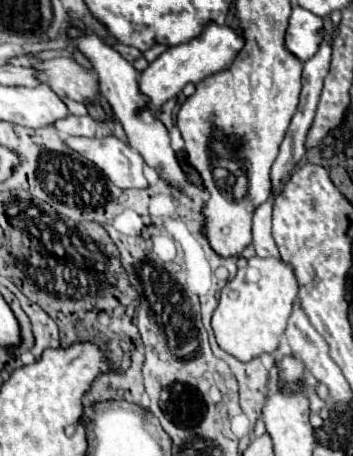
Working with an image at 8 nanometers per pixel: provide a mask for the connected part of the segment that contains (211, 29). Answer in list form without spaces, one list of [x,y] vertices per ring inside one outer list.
[[[209,24],[205,32],[189,42],[171,46],[167,52],[163,52],[155,62],[151,62],[139,76],[139,90],[149,98],[149,106],[153,110],[159,110],[167,100],[175,98],[189,82],[197,84],[203,82],[205,78],[223,72],[231,66],[235,56],[243,48],[243,38],[237,36],[237,32],[229,26],[219,26],[219,24]]]

